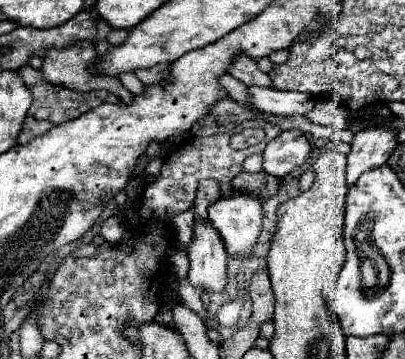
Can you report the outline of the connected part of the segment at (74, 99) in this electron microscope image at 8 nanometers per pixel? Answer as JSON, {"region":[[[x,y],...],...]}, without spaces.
{"region":[[[24,65],[18,73],[20,73],[20,77],[24,79],[24,83],[28,85],[30,93],[32,93],[32,107],[28,109],[26,121],[24,121],[22,131],[20,131],[20,135],[18,135],[18,141],[20,141],[20,143],[28,143],[30,139],[34,139],[34,137],[46,133],[48,129],[52,129],[54,125],[60,125],[60,123],[64,123],[64,121],[68,121],[68,119],[80,117],[82,113],[94,109],[94,107],[100,105],[100,103],[108,103],[108,101],[118,103],[118,101],[120,101],[116,95],[113,95],[108,91],[78,93],[78,91],[70,91],[70,89],[54,87],[54,85],[50,85],[50,83],[46,83],[46,81],[42,79],[42,73],[40,73],[40,71],[36,71],[36,69],[28,67],[28,65]]]}

